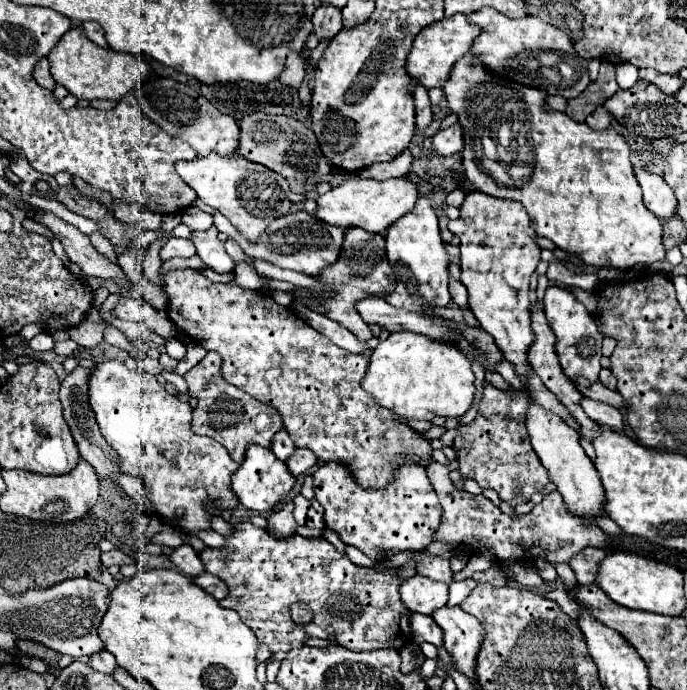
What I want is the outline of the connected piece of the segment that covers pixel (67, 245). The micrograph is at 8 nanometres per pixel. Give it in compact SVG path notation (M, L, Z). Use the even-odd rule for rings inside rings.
M35 210L35 214L31 216L33 220L45 224L63 244L67 256L71 262L75 262L83 276L99 276L99 278L111 278L119 284L121 290L129 290L131 284L125 278L123 270L119 268L119 264L113 264L109 258L101 256L89 242L89 238L85 234L81 234L75 226L63 222L61 218L43 212L43 210Z

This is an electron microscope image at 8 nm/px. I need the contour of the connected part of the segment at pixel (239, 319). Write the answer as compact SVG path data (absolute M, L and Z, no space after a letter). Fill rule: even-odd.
M183 268L167 272L165 292L169 320L179 332L189 334L189 338L193 338L203 348L221 354L223 378L229 384L241 388L259 402L273 406L281 414L295 446L307 446L321 462L347 462L363 488L383 488L393 480L393 472L399 464L419 462L421 458L431 456L433 448L421 434L411 430L405 422L397 420L387 408L381 408L373 396L361 388L361 378L369 366L369 352L351 354L335 346L327 336L319 334L305 320L297 318L291 308L279 306L271 296L257 290L245 290L235 282L211 282L199 270Z

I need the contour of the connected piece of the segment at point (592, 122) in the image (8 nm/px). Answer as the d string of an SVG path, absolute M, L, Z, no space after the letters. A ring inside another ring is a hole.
M601 106L601 108L597 108L593 114L589 114L585 122L587 122L589 128L593 128L593 130L605 130L605 128L609 128L609 124L611 124L611 116L609 116L609 112L605 112L605 108Z

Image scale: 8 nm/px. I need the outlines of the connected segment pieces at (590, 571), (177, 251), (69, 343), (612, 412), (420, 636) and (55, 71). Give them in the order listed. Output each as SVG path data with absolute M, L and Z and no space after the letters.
M587 546L577 556L573 556L569 560L569 566L575 572L575 578L577 578L579 584L591 584L595 580L601 556L605 556L605 550Z
M171 238L163 248L161 248L161 260L169 260L173 256L179 258L191 258L195 254L195 246L187 238Z
M69 338L69 340L63 340L63 342L55 342L55 354L57 356L71 356L79 346Z
M583 398L581 406L591 420L595 420L611 430L623 430L623 416L617 408L603 404L603 402L597 402L597 400L591 400L591 398Z
M411 614L411 632L413 632L413 642L417 644L421 642L429 642L435 646L443 644L443 632L431 616Z
M81 26L69 28L65 36L55 44L55 48L49 52L49 72L53 80L69 90L79 100L121 100L127 92L131 92L139 78L149 74L149 66L133 56L133 54L121 54L111 48L101 48L93 44Z

